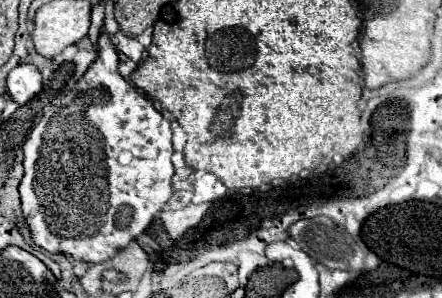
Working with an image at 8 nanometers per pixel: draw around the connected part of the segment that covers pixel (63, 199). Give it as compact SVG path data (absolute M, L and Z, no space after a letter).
M102 31L100 41L98 41L98 59L92 63L92 67L84 73L84 77L80 77L80 81L74 85L74 89L64 95L60 99L60 103L52 105L50 109L46 109L46 113L42 115L42 119L34 125L34 129L30 131L26 143L24 143L24 179L20 183L20 197L22 197L22 213L26 217L26 223L32 231L32 239L36 245L40 245L42 249L50 251L50 253L70 253L74 259L86 261L86 263L100 263L104 259L110 259L118 249L122 249L124 245L128 245L134 237L142 235L146 231L146 227L158 217L162 205L170 199L172 195L172 129L170 129L170 121L166 121L156 109L152 99L148 99L146 95L138 93L138 89L126 81L120 73L118 73L118 51L114 49L110 37Z

